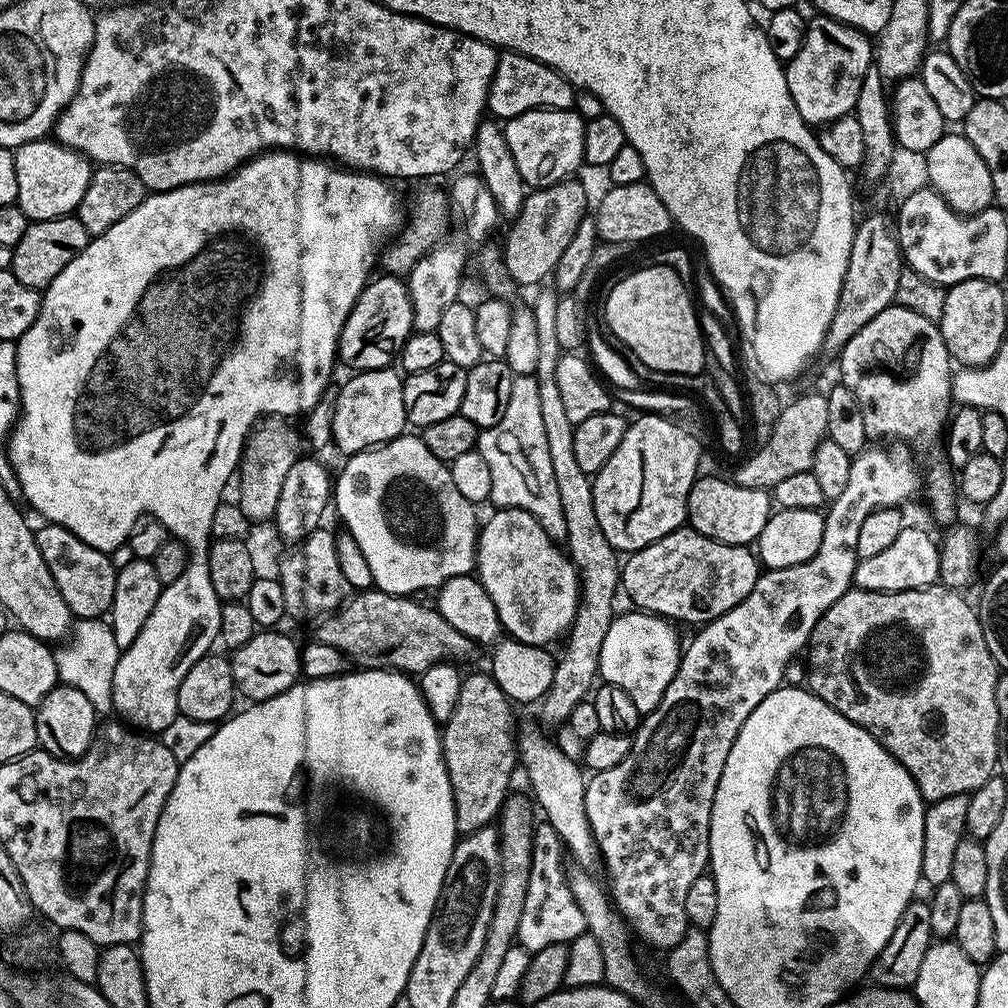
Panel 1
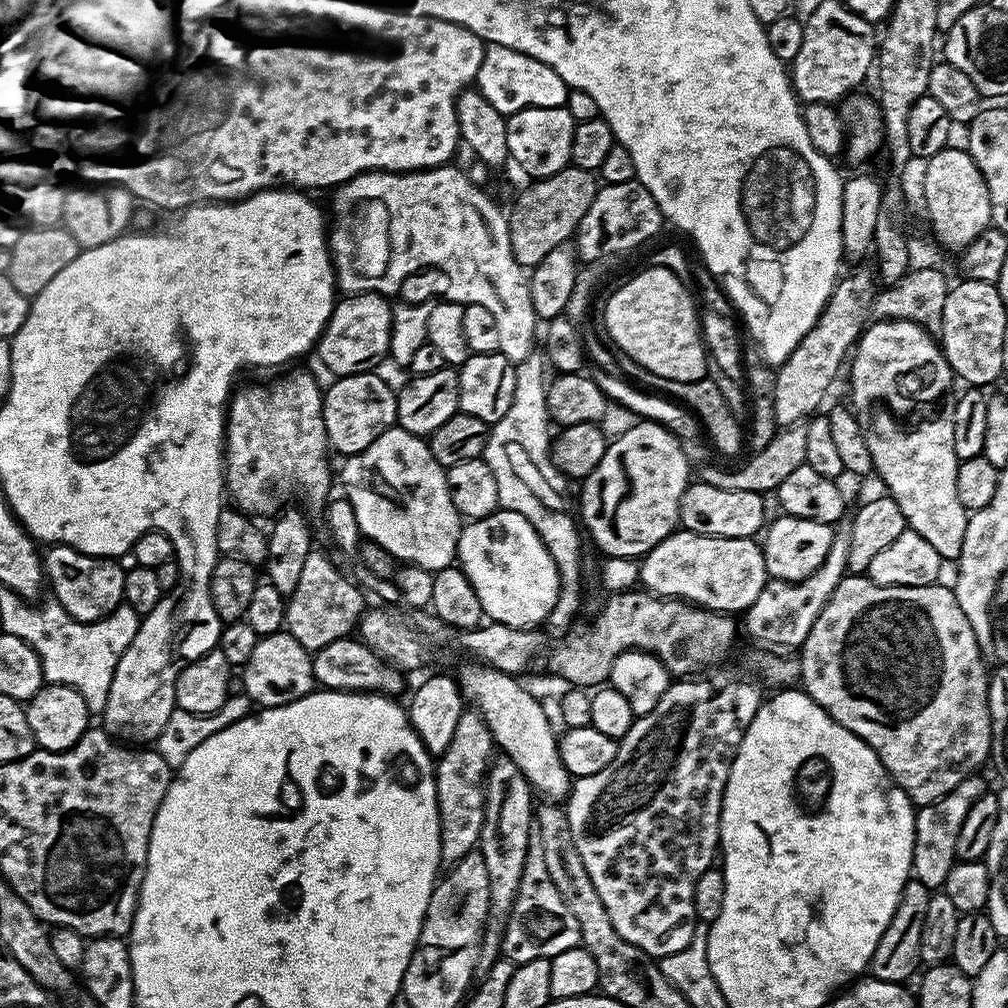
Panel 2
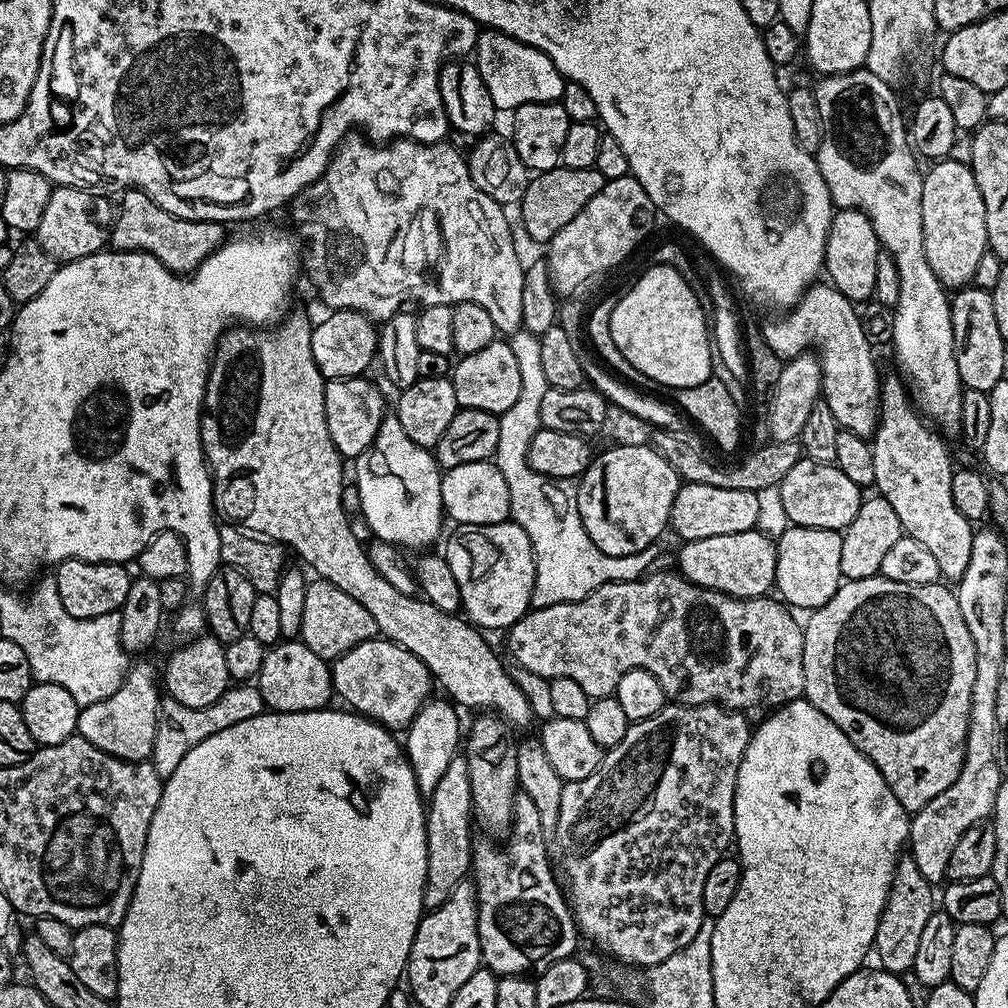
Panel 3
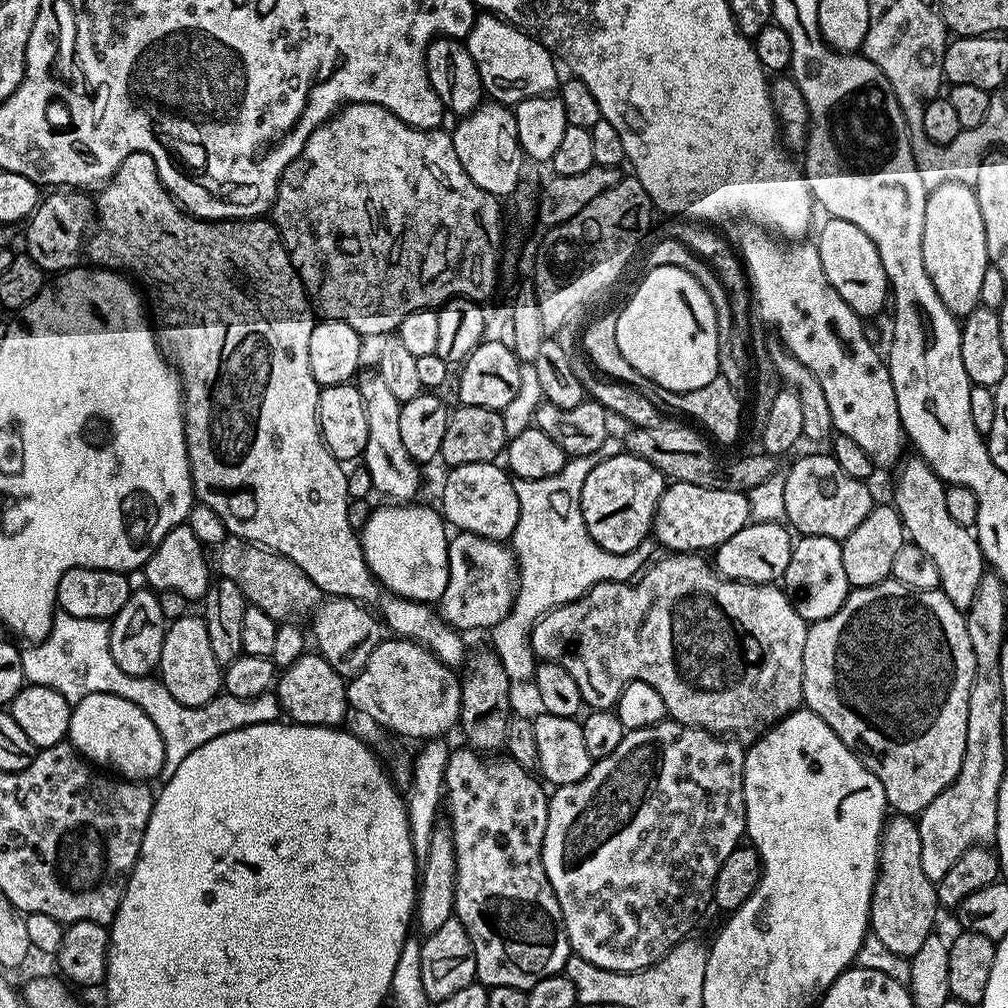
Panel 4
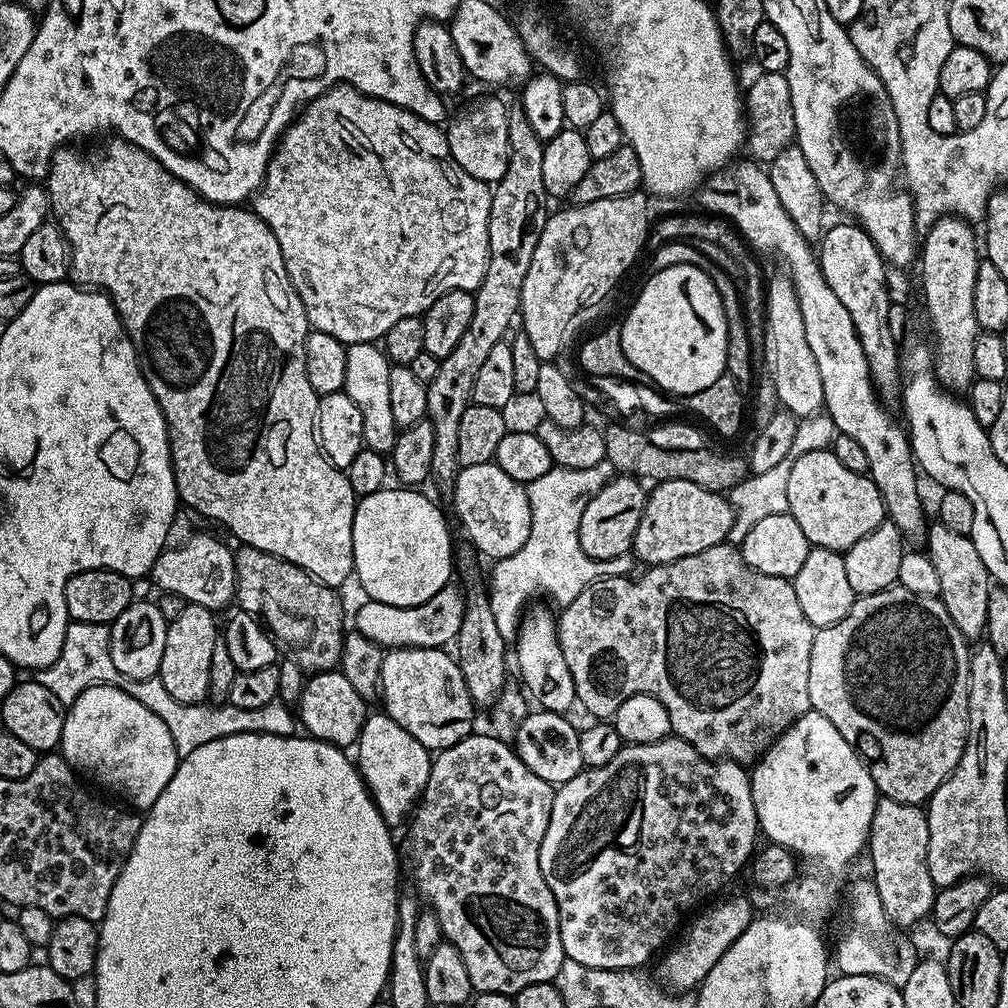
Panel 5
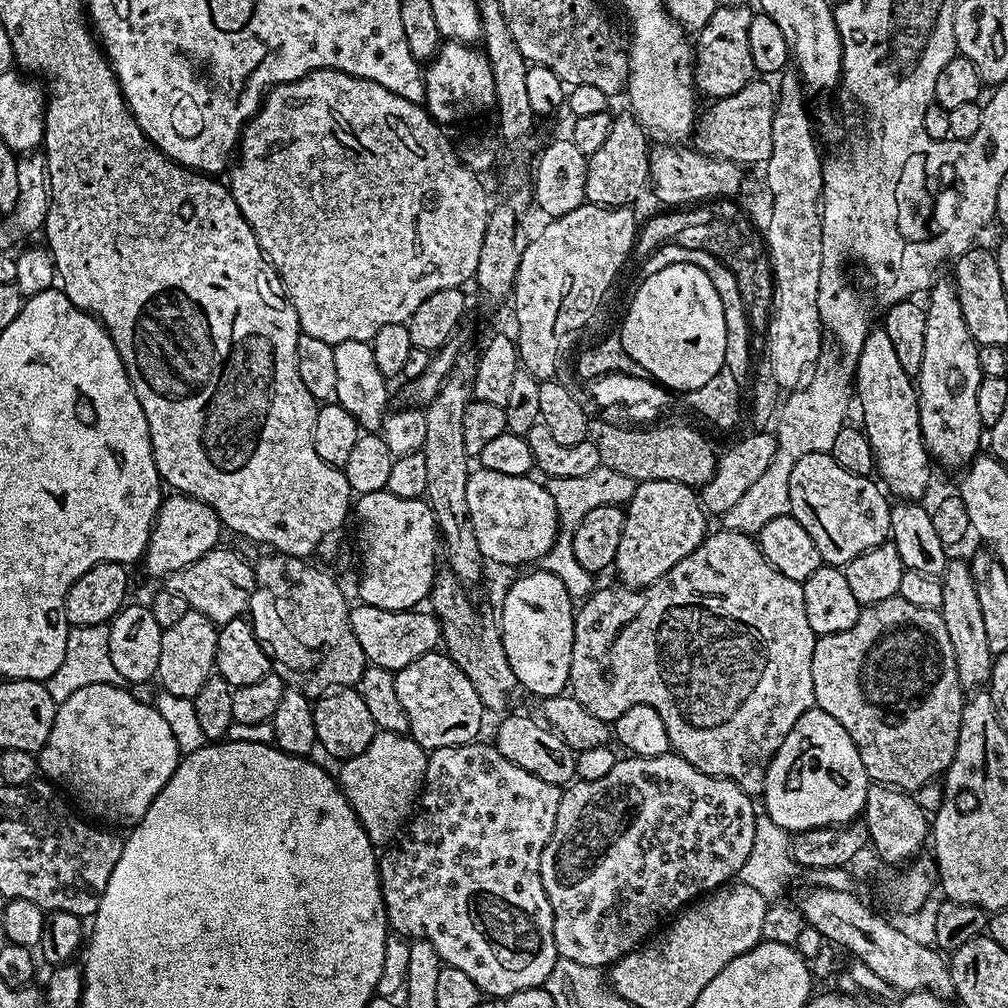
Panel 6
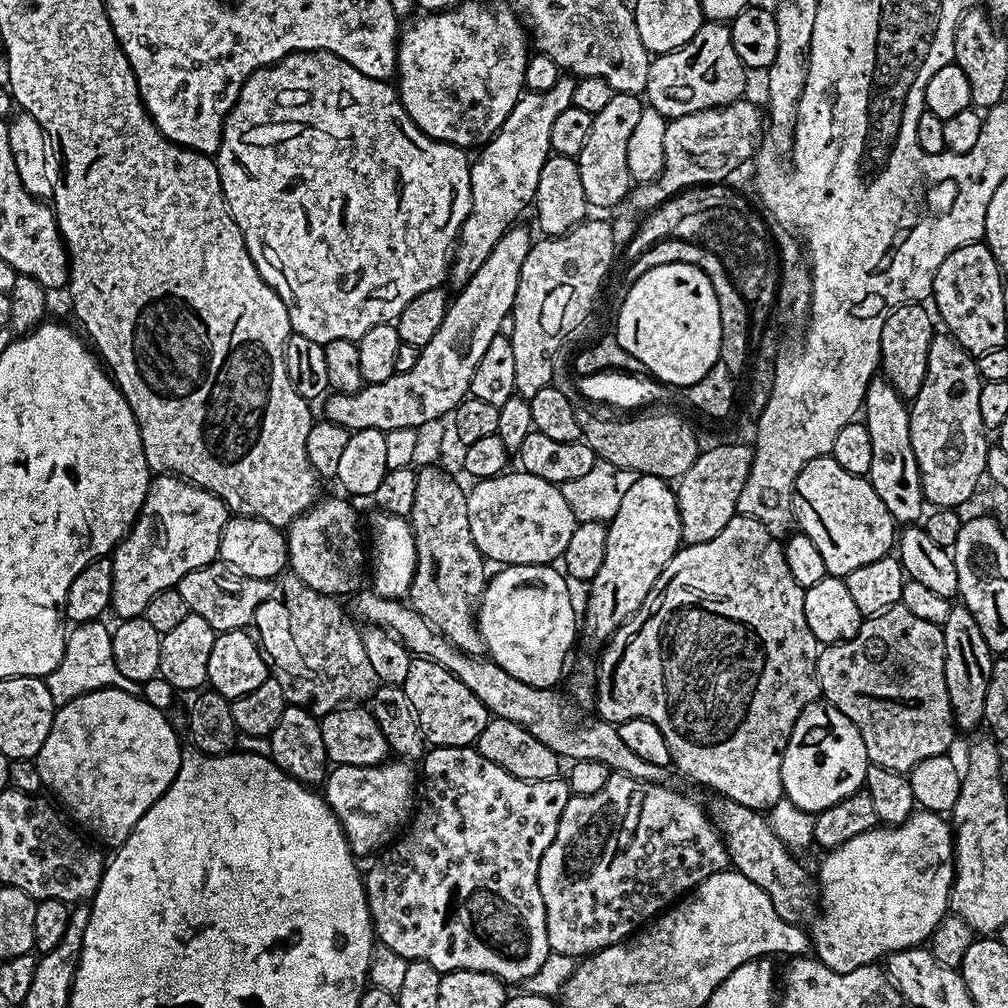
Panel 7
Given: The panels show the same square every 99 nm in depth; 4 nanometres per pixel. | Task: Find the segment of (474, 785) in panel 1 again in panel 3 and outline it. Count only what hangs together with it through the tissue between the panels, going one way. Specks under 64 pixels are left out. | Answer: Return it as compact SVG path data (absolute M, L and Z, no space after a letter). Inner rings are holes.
M457 754L450 762L446 774L426 800L426 886L424 906L431 910L442 906L450 898L454 886L469 875L472 866L472 845L474 843L474 817L472 814L472 791L468 761Z

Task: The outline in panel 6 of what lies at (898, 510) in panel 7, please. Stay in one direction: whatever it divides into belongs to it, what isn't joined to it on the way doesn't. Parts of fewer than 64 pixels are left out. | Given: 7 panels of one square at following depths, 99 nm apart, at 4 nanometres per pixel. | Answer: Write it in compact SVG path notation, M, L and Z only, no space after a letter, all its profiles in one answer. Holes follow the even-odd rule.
M883 327L871 329L854 365L854 392L862 410L862 427L875 451L876 472L887 491L897 499L918 502L930 484L932 459L921 432L919 391L906 374L894 344Z

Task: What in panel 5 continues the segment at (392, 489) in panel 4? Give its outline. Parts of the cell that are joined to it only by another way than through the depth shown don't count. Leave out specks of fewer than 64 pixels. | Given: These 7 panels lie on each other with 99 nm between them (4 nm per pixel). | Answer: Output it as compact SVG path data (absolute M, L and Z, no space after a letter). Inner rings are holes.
M379 343L349 344L346 347L346 382L342 391L362 414L364 447L381 454L391 453L398 435L394 413L390 406L390 370L392 364Z

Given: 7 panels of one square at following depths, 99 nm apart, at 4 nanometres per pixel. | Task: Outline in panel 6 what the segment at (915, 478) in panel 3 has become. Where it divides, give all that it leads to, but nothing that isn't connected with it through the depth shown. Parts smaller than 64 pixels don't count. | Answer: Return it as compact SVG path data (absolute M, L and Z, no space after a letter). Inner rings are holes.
M956 558L949 559L942 577L942 606L940 613L946 622L946 631L950 634L950 643L954 646L954 658L958 662L958 678L965 690L976 690L987 685L992 673L994 654L990 642L986 642L986 625L982 623L982 606L978 602L978 590L974 590L972 569Z

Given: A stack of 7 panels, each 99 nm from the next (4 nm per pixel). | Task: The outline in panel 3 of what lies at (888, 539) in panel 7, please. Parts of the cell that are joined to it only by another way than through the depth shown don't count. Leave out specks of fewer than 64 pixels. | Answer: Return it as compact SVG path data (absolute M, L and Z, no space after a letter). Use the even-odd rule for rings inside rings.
M802 458L793 466L790 474L786 474L786 478L782 478L782 482L778 487L782 494L782 503L786 510L789 525L814 526L818 530L840 532L848 528L850 522L854 522L854 514L858 514L862 503L862 490L860 487L854 482L850 482L850 478L846 478L846 474L842 474L842 470L838 470L835 463L823 464L817 460Z

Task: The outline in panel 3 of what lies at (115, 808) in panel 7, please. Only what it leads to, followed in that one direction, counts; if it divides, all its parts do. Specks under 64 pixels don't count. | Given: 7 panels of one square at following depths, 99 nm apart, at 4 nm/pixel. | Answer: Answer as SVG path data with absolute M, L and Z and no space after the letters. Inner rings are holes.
M133 663L122 686L112 692L110 698L81 709L76 723L77 735L98 746L98 750L117 756L120 760L148 760L156 747L156 718L160 715L162 699L158 684L157 688L152 681L151 666Z

